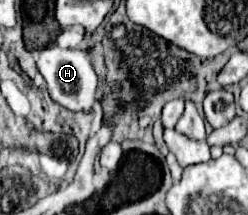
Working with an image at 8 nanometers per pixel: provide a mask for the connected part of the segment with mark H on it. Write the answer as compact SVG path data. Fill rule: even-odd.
M51 44L39 52L37 62L39 72L43 74L51 98L71 112L91 112L95 102L99 102L97 94L97 74L89 62L87 52L83 50L61 50L57 44Z

